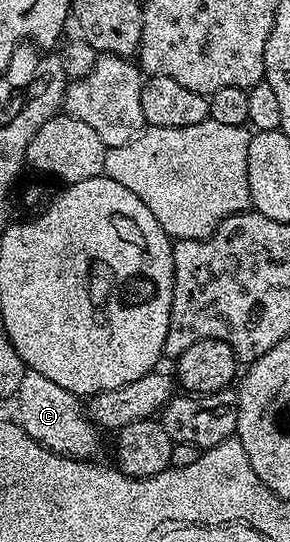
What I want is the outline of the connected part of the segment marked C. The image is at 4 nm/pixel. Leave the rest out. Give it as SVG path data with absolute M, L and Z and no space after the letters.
M24 370L21 389L17 396L18 403L17 422L29 437L33 437L33 441L37 441L53 453L70 459L91 461L96 458L101 431L92 423L84 400L80 396L69 393L69 389L61 389L61 385L49 381L49 377L41 377L41 373Z

